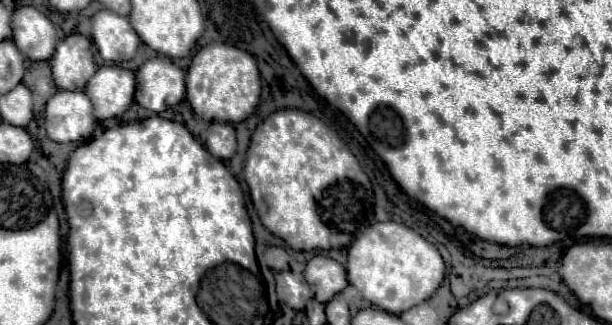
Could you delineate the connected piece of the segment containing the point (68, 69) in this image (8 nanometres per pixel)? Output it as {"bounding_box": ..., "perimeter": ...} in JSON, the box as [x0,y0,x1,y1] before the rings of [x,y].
{"bounding_box":[49,33,97,91],"perimeter":[[[79,33],[67,35],[63,41],[59,41],[55,55],[51,57],[49,63],[51,63],[51,73],[53,73],[53,79],[55,79],[55,85],[59,89],[79,89],[79,91],[83,91],[87,81],[97,71],[97,65],[95,65],[95,59],[93,59],[93,45],[85,35],[79,35]]]}

